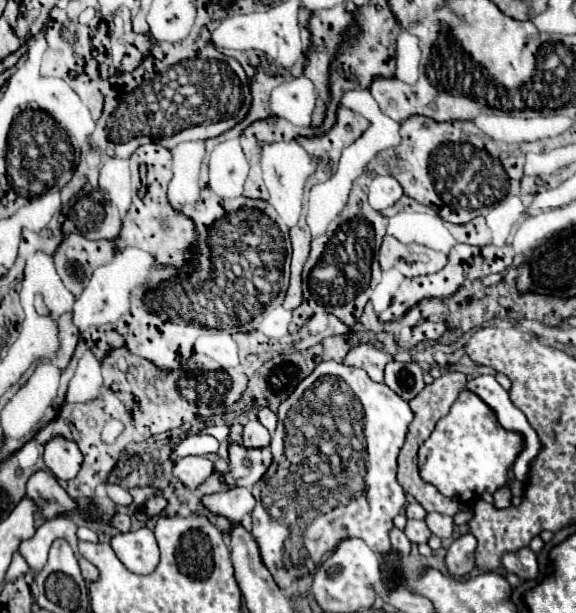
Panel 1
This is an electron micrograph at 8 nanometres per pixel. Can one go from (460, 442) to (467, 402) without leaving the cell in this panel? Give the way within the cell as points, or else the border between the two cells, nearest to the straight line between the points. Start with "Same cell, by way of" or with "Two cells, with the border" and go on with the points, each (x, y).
Same cell, by way of (458, 441)

